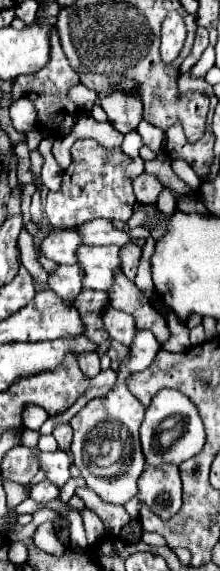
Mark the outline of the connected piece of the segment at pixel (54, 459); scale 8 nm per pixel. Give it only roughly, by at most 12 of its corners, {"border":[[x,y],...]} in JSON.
{"border":[[41,452],[41,468],[47,478],[63,488],[71,478],[69,454]]}

